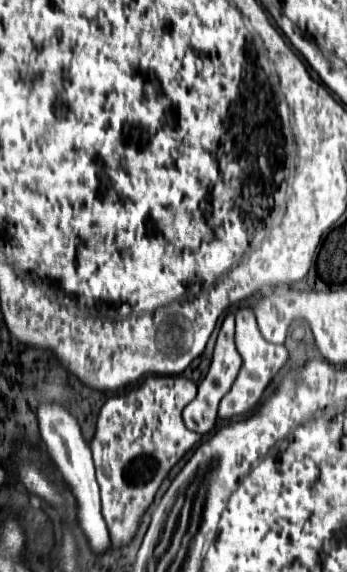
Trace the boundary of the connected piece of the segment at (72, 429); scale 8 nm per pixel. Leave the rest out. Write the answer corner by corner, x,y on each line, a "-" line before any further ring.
41,404
39,410
37,410
37,416
39,416
41,436
43,436
43,442
47,444
49,456
57,464
59,472
63,474
63,480
67,482
67,486
71,488
71,492
77,500
79,528
87,536
91,552
101,556
111,548
111,540
109,540
109,532
107,532
107,526
105,526
105,520
103,520
103,514
101,514
99,484
95,480
95,468
93,468
93,458
91,458
89,444
83,440
77,420
67,412
65,406
61,406
61,404

